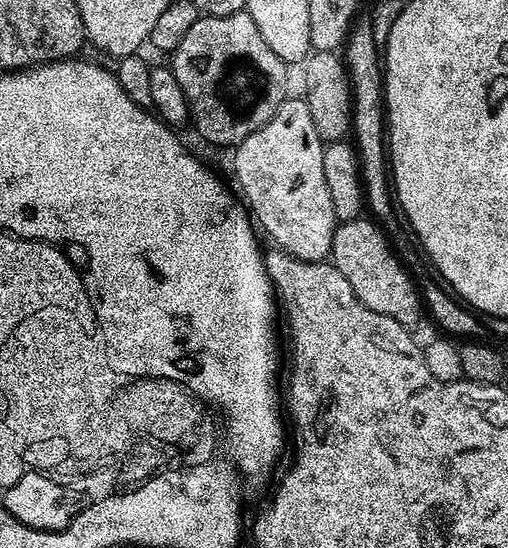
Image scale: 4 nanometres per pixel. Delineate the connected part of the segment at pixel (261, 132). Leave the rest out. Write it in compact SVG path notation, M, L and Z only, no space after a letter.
M286 97L275 116L232 151L233 174L256 225L265 229L276 249L304 262L324 262L333 253L333 237L339 225L323 177L325 146L315 124L311 124L308 101L293 97Z

